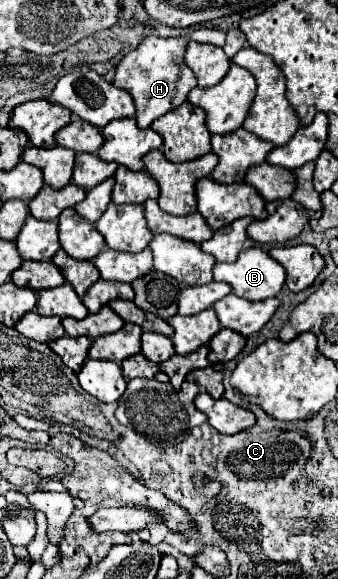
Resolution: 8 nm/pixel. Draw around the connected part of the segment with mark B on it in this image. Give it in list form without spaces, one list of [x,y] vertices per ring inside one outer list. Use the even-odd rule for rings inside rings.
[[[260,247],[246,249],[234,263],[216,263],[214,279],[232,285],[232,291],[242,299],[264,301],[276,297],[286,281],[284,267]]]

